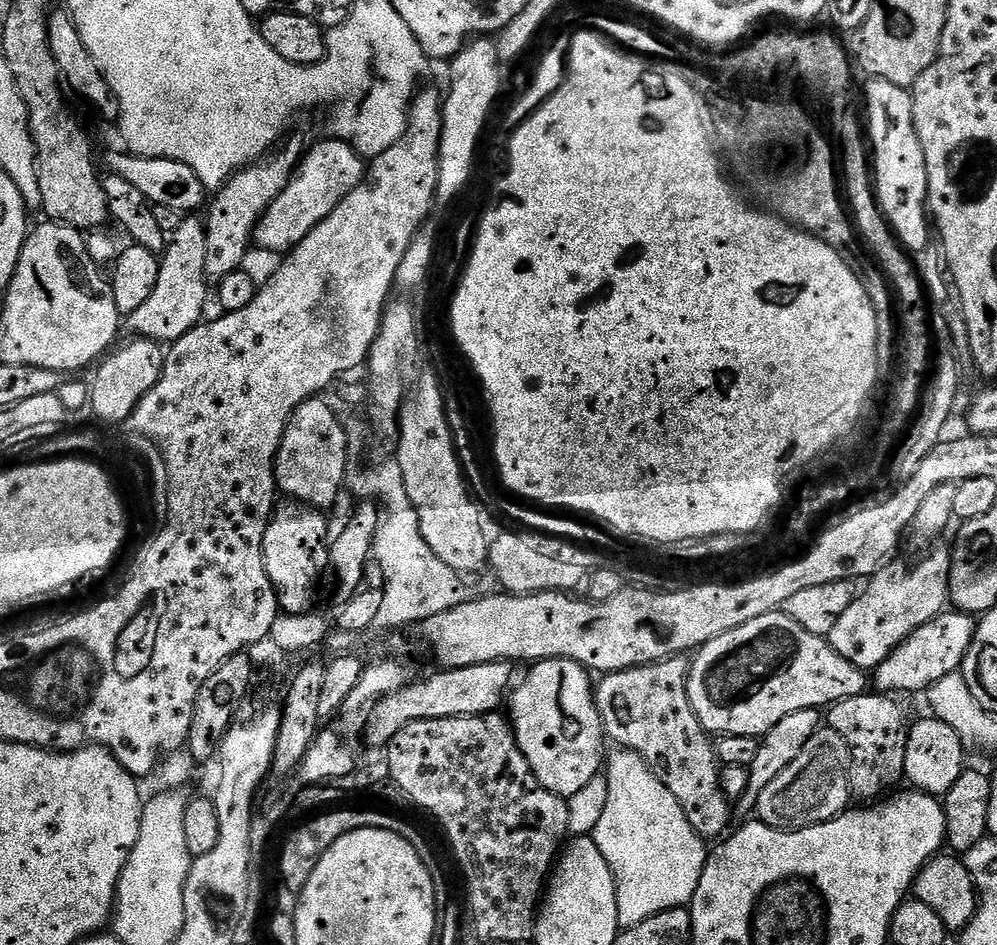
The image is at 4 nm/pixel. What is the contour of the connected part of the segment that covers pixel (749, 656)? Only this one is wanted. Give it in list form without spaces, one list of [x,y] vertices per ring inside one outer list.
[[[777,610],[746,626],[726,630],[701,646],[690,660],[688,697],[705,732],[762,738],[786,714],[807,708],[824,710],[847,696],[865,695],[870,680],[864,676],[865,669],[846,662],[825,637],[810,634]]]

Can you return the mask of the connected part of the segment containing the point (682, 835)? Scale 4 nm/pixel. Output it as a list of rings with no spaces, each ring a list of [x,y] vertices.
[[[617,747],[612,751],[606,756],[606,779],[609,786],[606,808],[590,835],[598,850],[602,850],[602,858],[606,858],[614,874],[618,922],[621,929],[625,929],[646,922],[646,918],[659,912],[691,905],[692,895],[698,890],[704,863],[710,852],[704,839],[696,833],[694,826],[690,826],[682,806],[678,806],[678,798],[674,798],[674,794],[662,786],[660,779],[652,773],[650,766],[646,766],[643,758],[629,748]]]

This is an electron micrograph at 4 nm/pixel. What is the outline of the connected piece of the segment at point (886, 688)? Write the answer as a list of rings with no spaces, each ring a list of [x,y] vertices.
[[[945,610],[935,616],[926,626],[914,630],[902,646],[898,646],[874,670],[874,688],[880,694],[897,694],[896,692],[923,693],[934,682],[946,678],[946,674],[961,671],[964,659],[974,642],[978,620],[975,615],[959,610]]]

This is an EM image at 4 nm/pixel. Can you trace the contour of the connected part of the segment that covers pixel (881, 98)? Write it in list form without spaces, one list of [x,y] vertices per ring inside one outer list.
[[[872,78],[867,83],[868,89],[864,92],[864,100],[868,103],[866,136],[870,141],[876,199],[880,201],[880,208],[892,231],[896,233],[896,239],[909,253],[917,254],[916,252],[922,251],[928,244],[930,213],[927,209],[926,158],[922,154],[922,146],[918,142],[914,126],[912,93],[902,86],[894,86],[894,82]]]

